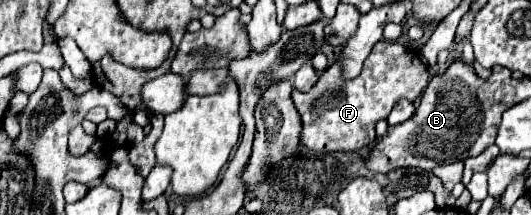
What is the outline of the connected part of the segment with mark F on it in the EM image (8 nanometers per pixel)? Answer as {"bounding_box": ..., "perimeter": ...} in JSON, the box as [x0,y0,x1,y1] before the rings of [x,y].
{"bounding_box":[293,41,429,153],"perimeter":[[[379,41],[371,55],[365,59],[363,71],[357,79],[341,79],[341,67],[331,65],[323,71],[319,81],[309,89],[309,93],[293,91],[293,103],[301,115],[301,143],[317,153],[331,153],[331,151],[355,151],[361,147],[369,147],[375,141],[375,123],[379,119],[387,119],[389,111],[397,103],[397,99],[407,97],[409,101],[415,101],[421,91],[425,91],[429,83],[429,71],[427,65],[423,65],[421,57],[403,47],[401,43],[389,43],[389,41]]]}

